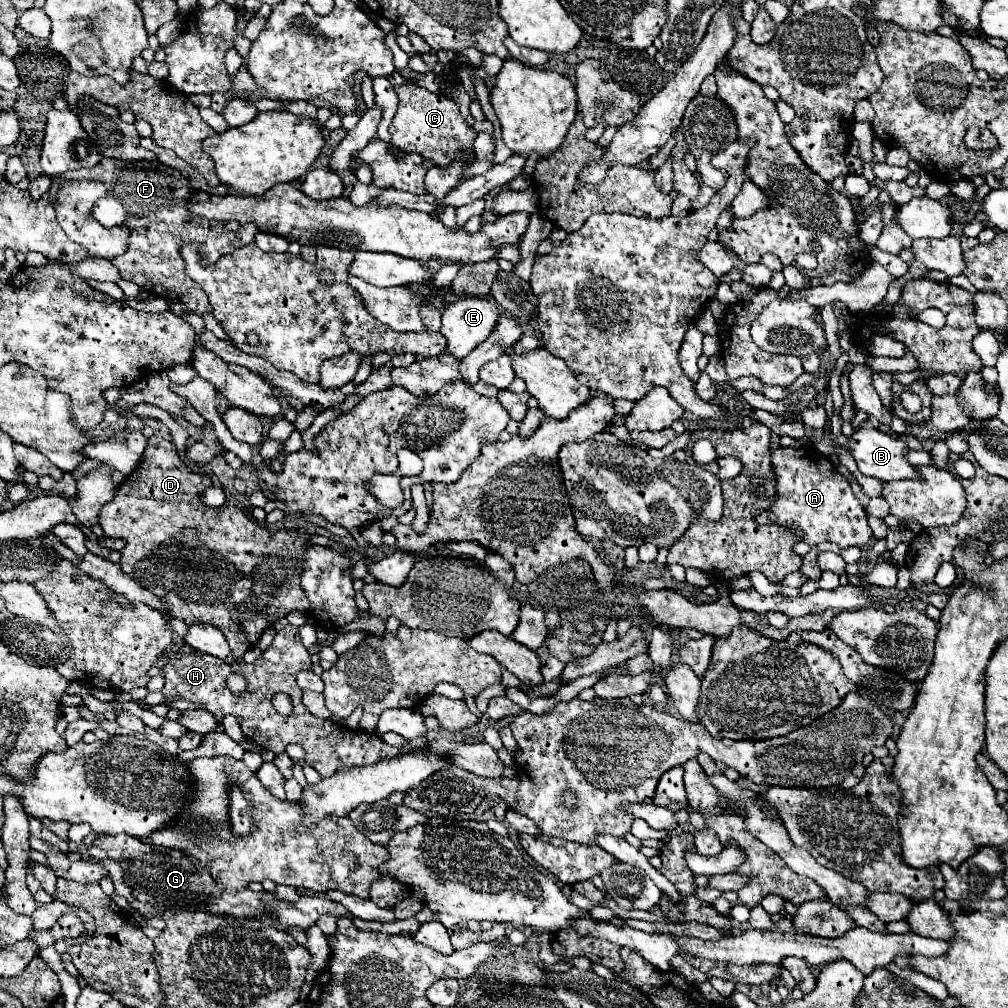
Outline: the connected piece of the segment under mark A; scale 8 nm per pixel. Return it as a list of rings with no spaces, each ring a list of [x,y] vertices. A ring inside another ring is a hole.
[[[778,447],[772,451],[772,467],[776,473],[776,501],[770,507],[770,513],[756,517],[760,525],[780,523],[790,529],[800,529],[804,533],[802,539],[810,545],[824,541],[838,543],[842,549],[850,545],[866,545],[866,541],[872,537],[866,511],[852,495],[850,483],[836,471],[826,455],[818,453],[812,447]]]

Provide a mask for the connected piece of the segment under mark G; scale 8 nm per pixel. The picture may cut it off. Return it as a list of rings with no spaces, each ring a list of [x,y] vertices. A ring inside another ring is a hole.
[[[98,835],[98,847],[104,849],[114,861],[118,861],[124,869],[124,883],[132,889],[132,895],[144,903],[146,907],[154,907],[160,911],[204,911],[218,917],[234,917],[234,919],[272,919],[286,927],[300,927],[310,929],[316,925],[318,917],[330,915],[330,917],[348,917],[354,919],[354,915],[340,903],[332,903],[330,899],[320,897],[306,897],[300,895],[296,903],[278,899],[274,893],[268,891],[228,891],[212,879],[208,869],[202,869],[196,861],[192,861],[186,853],[168,849],[168,847],[156,847],[150,843],[142,843],[140,839],[132,839],[131,836],[120,835]]]

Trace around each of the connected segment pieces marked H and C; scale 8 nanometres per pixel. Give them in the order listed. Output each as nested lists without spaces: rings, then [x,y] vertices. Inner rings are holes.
[[[286,625],[282,631],[278,631],[272,645],[254,663],[238,663],[238,661],[224,663],[212,655],[192,651],[192,647],[188,645],[166,649],[160,661],[164,661],[162,671],[166,677],[166,685],[162,689],[164,697],[178,695],[180,699],[202,703],[218,721],[228,713],[234,715],[246,739],[250,739],[262,749],[274,751],[276,755],[284,753],[288,743],[298,743],[306,751],[308,765],[314,767],[322,777],[328,777],[334,771],[344,767],[354,767],[354,765],[362,767],[362,765],[376,763],[378,759],[384,759],[384,757],[396,757],[400,753],[398,747],[388,745],[376,733],[348,729],[340,723],[320,719],[306,711],[302,703],[302,691],[296,683],[296,673],[302,669],[312,669],[312,661],[310,661],[310,653],[300,641],[298,629],[292,625]],[[228,673],[242,673],[246,677],[248,691],[244,695],[234,695],[226,687]],[[280,691],[282,693],[288,691],[294,705],[294,711],[286,717],[280,715],[272,705],[274,695]]]
[[[404,83],[396,87],[396,93],[400,97],[398,111],[394,115],[394,121],[390,125],[390,135],[392,135],[392,145],[398,147],[400,151],[416,151],[424,159],[436,161],[438,167],[448,165],[458,149],[474,149],[472,143],[476,139],[476,131],[468,127],[466,119],[460,115],[458,105],[444,97],[430,93],[414,83]]]

